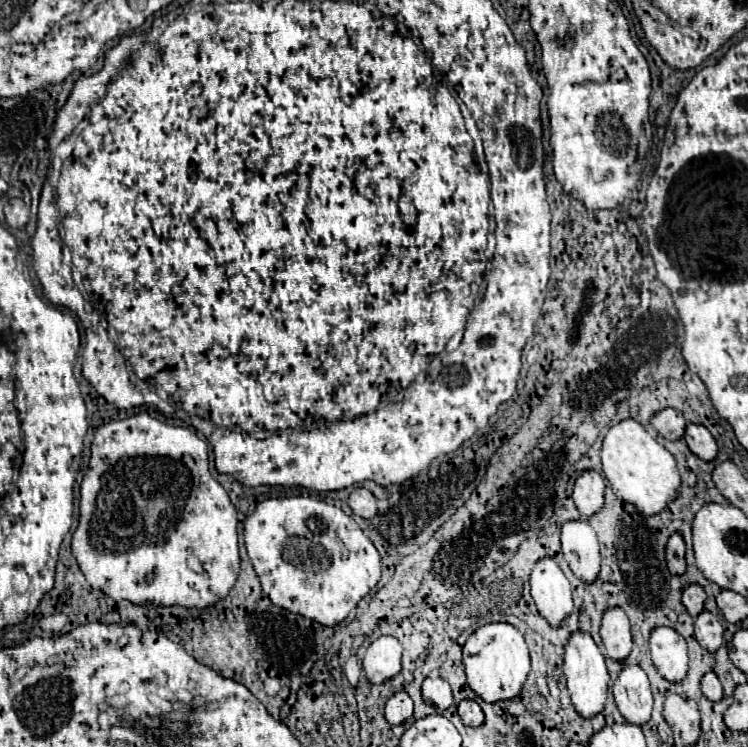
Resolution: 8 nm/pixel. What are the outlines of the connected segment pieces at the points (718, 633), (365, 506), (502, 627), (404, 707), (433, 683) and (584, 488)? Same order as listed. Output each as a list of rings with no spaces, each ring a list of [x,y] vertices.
[[[702,611],[696,617],[694,633],[696,633],[696,641],[710,653],[714,653],[724,643],[724,629],[722,629],[718,617],[710,611]]]
[[[362,487],[352,489],[348,505],[354,511],[354,515],[366,517],[366,519],[372,519],[376,515],[376,497],[368,489],[362,489]]]
[[[490,623],[476,629],[464,645],[466,677],[472,691],[486,703],[514,699],[530,671],[530,655],[524,635],[510,623]]]
[[[394,693],[386,703],[386,721],[392,725],[400,725],[412,717],[412,699],[408,693]]]
[[[436,675],[424,679],[424,683],[422,683],[422,697],[424,697],[424,701],[428,705],[434,705],[440,711],[448,709],[452,705],[452,701],[454,701],[450,685],[444,679],[436,677]]]
[[[584,471],[584,475],[576,481],[572,493],[578,513],[582,517],[596,515],[604,507],[604,493],[606,493],[606,483],[602,475],[596,471]]]

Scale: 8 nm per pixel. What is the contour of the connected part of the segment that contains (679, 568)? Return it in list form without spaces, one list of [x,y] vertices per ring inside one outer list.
[[[674,533],[666,545],[666,561],[668,569],[674,575],[682,575],[686,571],[686,559],[684,559],[684,539]]]

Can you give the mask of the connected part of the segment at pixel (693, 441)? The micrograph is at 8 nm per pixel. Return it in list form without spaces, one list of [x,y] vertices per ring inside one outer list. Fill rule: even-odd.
[[[690,423],[686,427],[686,435],[684,435],[690,451],[700,457],[702,461],[712,461],[718,453],[718,445],[714,441],[714,437],[710,435],[710,431],[704,425],[694,425]]]

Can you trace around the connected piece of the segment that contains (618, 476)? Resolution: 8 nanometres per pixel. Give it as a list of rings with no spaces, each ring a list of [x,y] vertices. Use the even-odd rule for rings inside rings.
[[[624,419],[606,433],[602,443],[602,469],[616,497],[632,503],[644,515],[660,513],[674,497],[682,495],[682,479],[674,455],[634,419]]]

